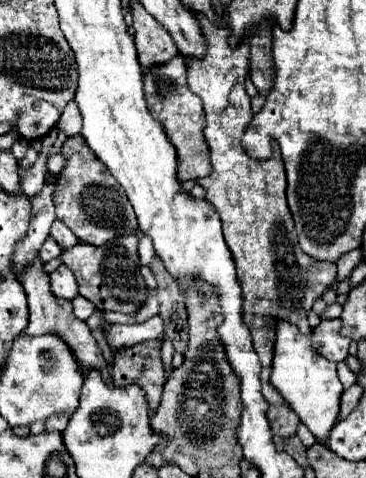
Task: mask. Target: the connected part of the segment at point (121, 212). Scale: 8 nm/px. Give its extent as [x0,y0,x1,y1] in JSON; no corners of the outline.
[53,135,139,247]

